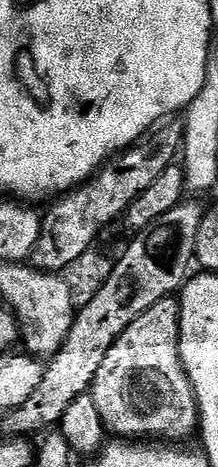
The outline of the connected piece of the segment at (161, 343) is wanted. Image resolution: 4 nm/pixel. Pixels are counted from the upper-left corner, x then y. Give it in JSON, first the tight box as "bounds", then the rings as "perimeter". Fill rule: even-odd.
{"bounds":[90,296,200,442],"perimeter":[[[167,296],[162,298],[162,302],[154,302],[154,306],[150,306],[142,318],[134,318],[134,322],[126,326],[114,346],[110,346],[106,358],[102,358],[102,366],[98,366],[90,395],[102,414],[105,429],[111,435],[112,432],[116,435],[113,437],[159,438],[164,442],[180,442],[176,440],[197,435],[200,409],[190,378],[180,360],[180,302],[176,296]]]}

